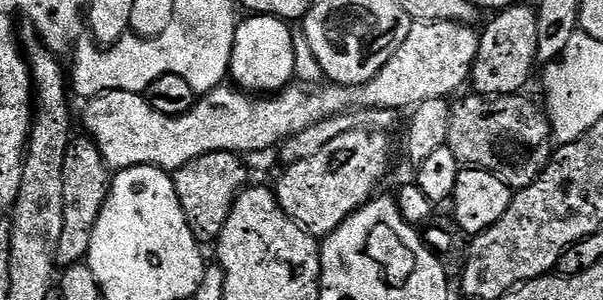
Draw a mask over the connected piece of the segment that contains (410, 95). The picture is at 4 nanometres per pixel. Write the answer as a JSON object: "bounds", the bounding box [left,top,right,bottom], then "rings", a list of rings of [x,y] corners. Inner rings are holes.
{"bounds":[82,22,479,173],"rings":[[[415,22],[404,45],[392,53],[388,65],[384,65],[376,77],[355,87],[325,85],[307,89],[302,85],[291,85],[269,97],[255,97],[241,89],[223,85],[201,96],[191,111],[183,115],[165,115],[152,109],[145,94],[109,91],[85,104],[82,123],[86,126],[85,134],[100,149],[106,166],[115,172],[126,171],[129,167],[152,166],[173,173],[204,153],[251,153],[277,148],[309,126],[354,108],[401,112],[418,107],[429,99],[446,99],[453,91],[461,92],[461,87],[467,86],[478,52],[479,32],[474,29],[465,23]]]}

